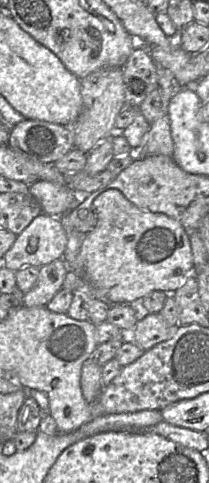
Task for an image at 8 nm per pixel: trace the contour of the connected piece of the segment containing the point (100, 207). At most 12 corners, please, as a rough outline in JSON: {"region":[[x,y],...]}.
{"region":[[117,190],[97,195],[66,312],[172,294],[188,231]]}

